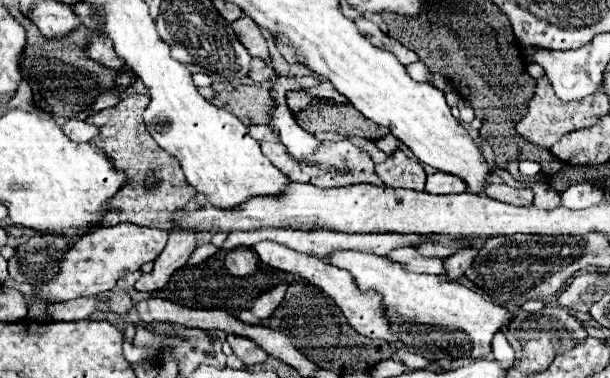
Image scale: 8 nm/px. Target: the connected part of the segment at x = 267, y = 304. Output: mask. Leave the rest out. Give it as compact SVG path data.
M278 284L276 288L272 288L272 290L268 290L266 294L262 294L262 296L254 302L254 306L250 308L250 312L252 312L254 316L258 316L262 322L268 320L268 318L272 316L272 312L276 310L276 306L282 302L286 288L288 288L288 284Z

